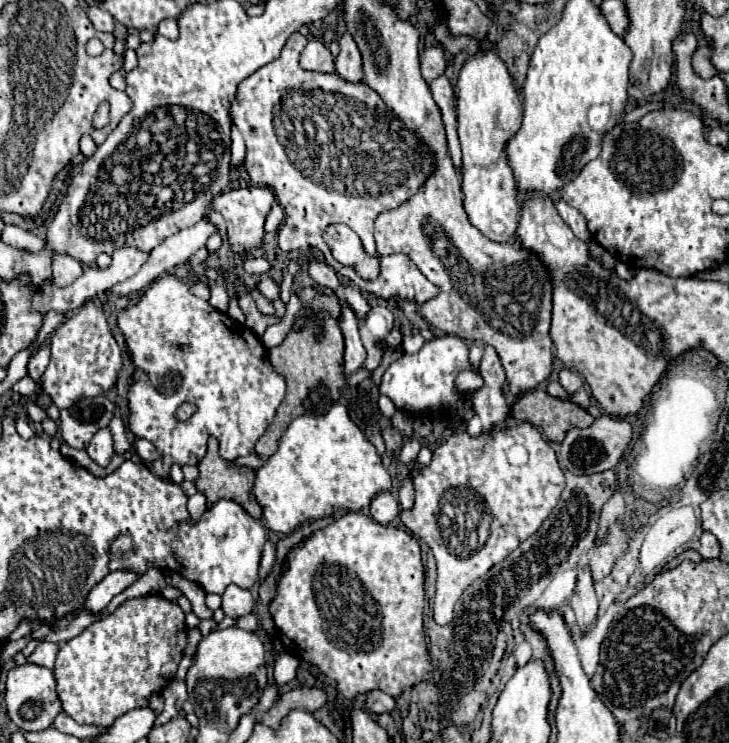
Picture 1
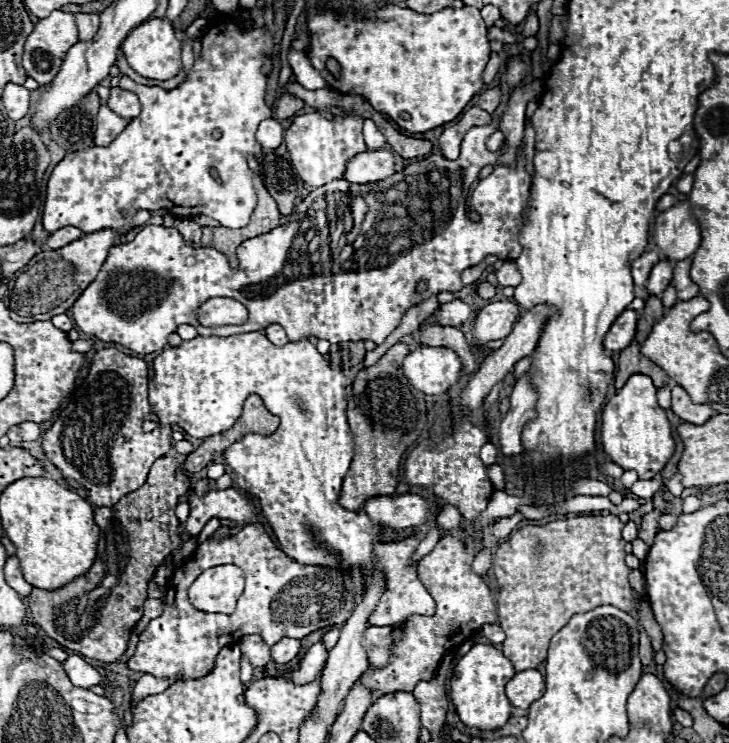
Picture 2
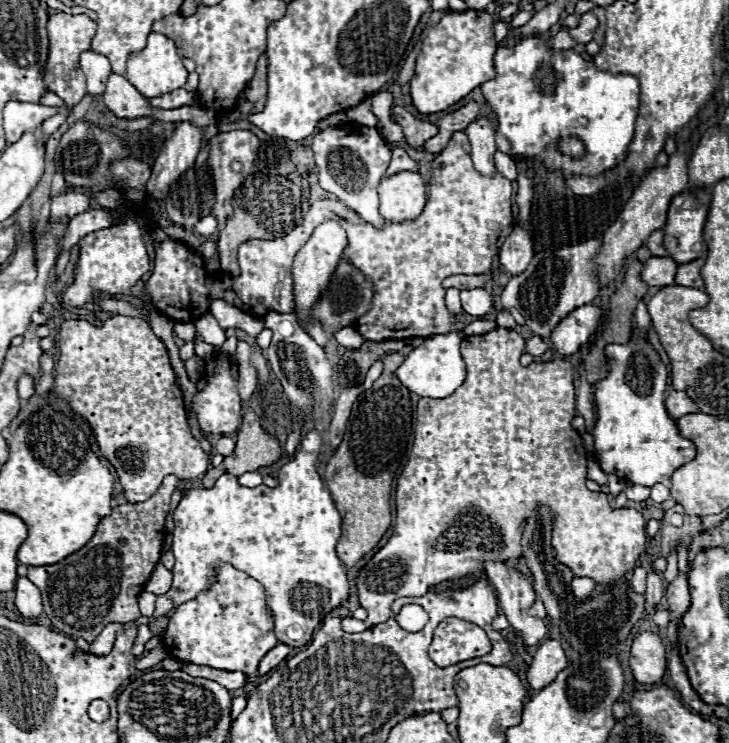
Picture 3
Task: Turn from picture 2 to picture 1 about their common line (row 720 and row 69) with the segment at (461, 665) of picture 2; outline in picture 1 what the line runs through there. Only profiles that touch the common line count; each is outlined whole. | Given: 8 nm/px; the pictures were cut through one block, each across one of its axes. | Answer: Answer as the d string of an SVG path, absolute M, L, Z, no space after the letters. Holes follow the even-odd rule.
M480 50L474 54L460 70L458 78L458 136L460 136L460 148L462 148L462 194L464 194L464 210L468 214L468 220L472 226L476 226L488 240L506 244L514 236L518 228L518 216L520 208L516 202L516 182L512 176L512 168L508 164L508 158L504 156L504 140L520 128L520 98L514 90L514 80L508 74L504 62L498 58L492 50Z

